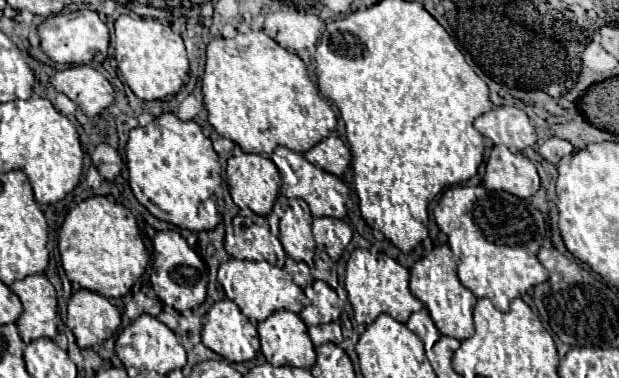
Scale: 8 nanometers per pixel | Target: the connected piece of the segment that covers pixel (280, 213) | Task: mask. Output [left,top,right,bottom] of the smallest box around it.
[268,195,314,263]

